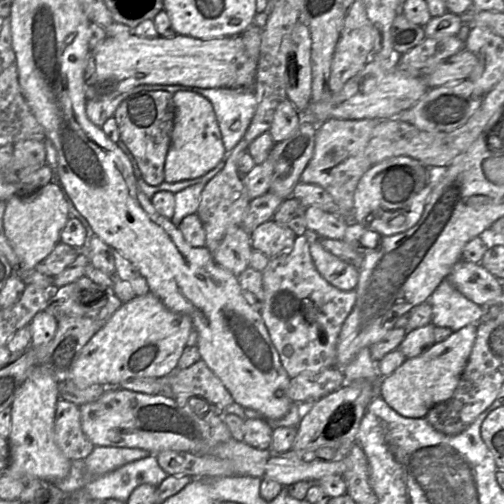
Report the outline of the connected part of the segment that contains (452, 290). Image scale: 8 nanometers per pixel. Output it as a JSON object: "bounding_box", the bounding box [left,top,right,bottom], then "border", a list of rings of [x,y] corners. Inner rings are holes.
{"bounding_box":[427,279,503,332],"border":[[[447,279],[441,282],[427,302],[432,307],[431,323],[435,327],[448,327],[454,332],[469,324],[478,324],[478,322],[495,318],[500,310],[503,309],[501,307],[481,307],[465,297]]]}

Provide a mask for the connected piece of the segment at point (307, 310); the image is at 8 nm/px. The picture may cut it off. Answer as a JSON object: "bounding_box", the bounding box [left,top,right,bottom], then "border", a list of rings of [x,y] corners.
{"bounding_box":[260,233,357,378],"border":[[[308,233],[297,236],[292,249],[270,258],[262,271],[264,305],[260,313],[290,378],[336,366],[338,336],[357,298],[355,290],[340,290],[320,275],[311,258],[311,240]]]}

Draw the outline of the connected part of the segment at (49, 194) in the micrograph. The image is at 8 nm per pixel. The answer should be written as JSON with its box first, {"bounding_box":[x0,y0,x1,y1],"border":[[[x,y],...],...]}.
{"bounding_box":[3,182,70,271],"border":[[[54,182],[33,194],[13,196],[6,202],[3,226],[6,237],[20,262],[23,271],[35,269],[59,242],[60,234],[70,217],[67,201]]]}

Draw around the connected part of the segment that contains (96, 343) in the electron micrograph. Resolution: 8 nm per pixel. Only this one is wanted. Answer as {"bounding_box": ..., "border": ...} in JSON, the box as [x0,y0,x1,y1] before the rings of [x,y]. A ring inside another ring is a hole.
{"bounding_box":[68,293,193,387],"border":[[[153,293],[123,303],[82,348],[68,379],[79,387],[118,384],[132,378],[159,378],[176,369],[193,330],[191,317],[170,311]]]}

